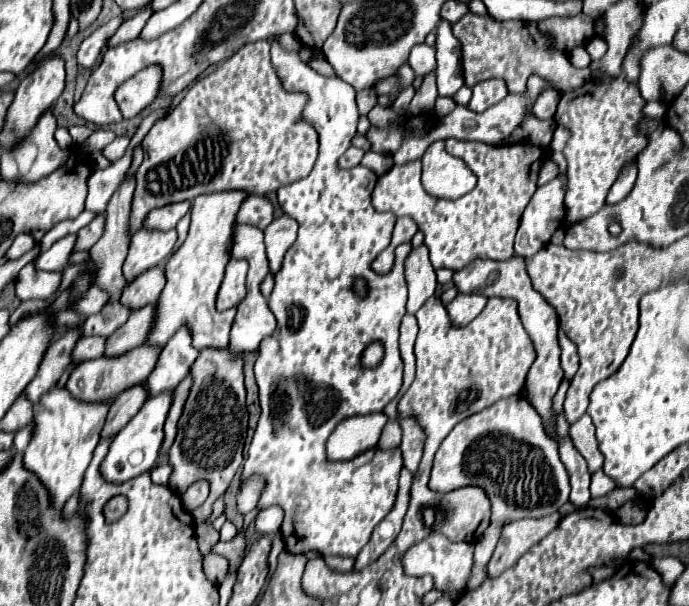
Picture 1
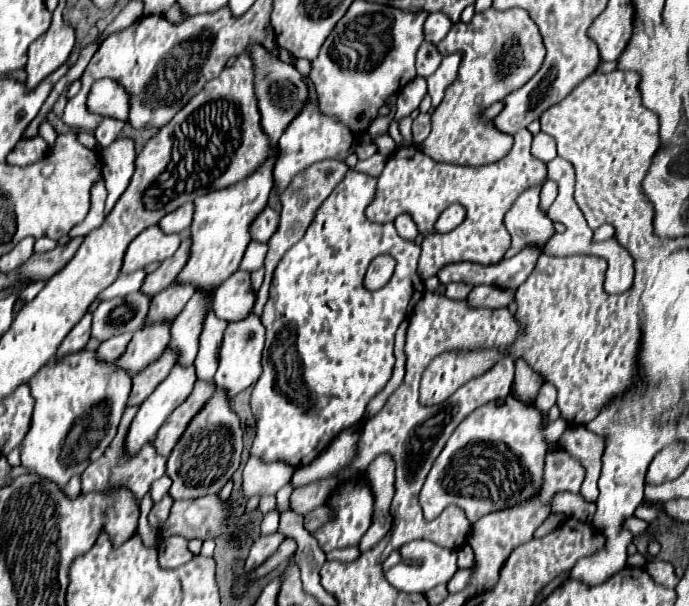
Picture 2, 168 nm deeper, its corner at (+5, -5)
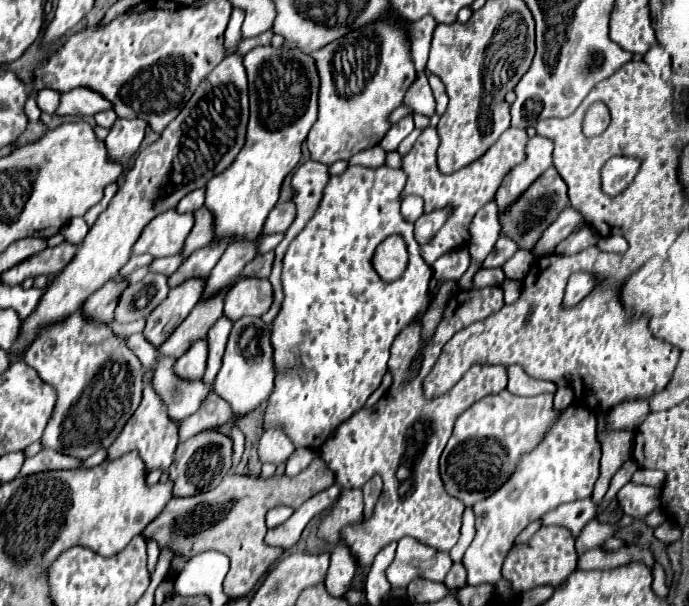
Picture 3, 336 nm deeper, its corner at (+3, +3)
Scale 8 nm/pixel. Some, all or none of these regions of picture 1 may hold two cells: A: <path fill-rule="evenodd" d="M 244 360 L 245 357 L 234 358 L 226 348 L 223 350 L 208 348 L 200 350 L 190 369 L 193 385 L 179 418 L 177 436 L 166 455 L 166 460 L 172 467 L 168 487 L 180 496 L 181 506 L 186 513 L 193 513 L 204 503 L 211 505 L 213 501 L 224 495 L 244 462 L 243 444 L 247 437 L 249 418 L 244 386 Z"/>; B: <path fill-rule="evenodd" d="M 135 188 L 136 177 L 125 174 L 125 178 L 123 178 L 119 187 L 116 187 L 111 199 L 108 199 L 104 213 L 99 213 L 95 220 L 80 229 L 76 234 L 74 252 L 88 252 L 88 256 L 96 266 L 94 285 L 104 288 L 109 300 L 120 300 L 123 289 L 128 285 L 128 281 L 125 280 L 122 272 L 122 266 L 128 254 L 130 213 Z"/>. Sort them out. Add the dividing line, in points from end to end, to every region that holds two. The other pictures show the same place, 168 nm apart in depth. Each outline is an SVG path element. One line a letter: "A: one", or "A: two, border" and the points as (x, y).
A: two, border (179, 495), (193, 482), (205, 479), (209, 483), (206, 502)
B: two, border (104, 213), (102, 232), (93, 246), (87, 251)

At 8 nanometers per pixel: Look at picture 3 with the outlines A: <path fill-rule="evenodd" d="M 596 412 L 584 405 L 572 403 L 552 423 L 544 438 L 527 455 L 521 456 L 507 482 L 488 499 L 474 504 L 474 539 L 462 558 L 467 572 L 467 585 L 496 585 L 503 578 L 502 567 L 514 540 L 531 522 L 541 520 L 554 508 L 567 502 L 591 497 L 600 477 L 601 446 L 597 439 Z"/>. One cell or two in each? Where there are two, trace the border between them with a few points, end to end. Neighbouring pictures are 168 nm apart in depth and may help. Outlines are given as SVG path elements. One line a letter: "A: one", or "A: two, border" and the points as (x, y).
A: one

